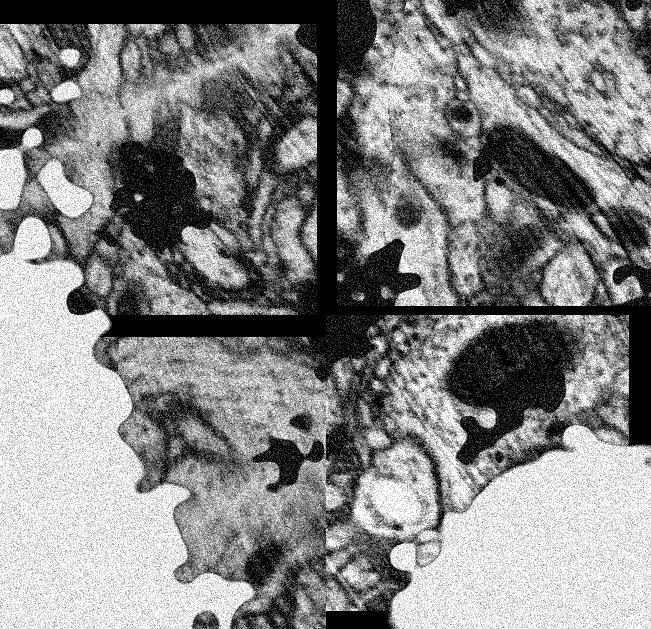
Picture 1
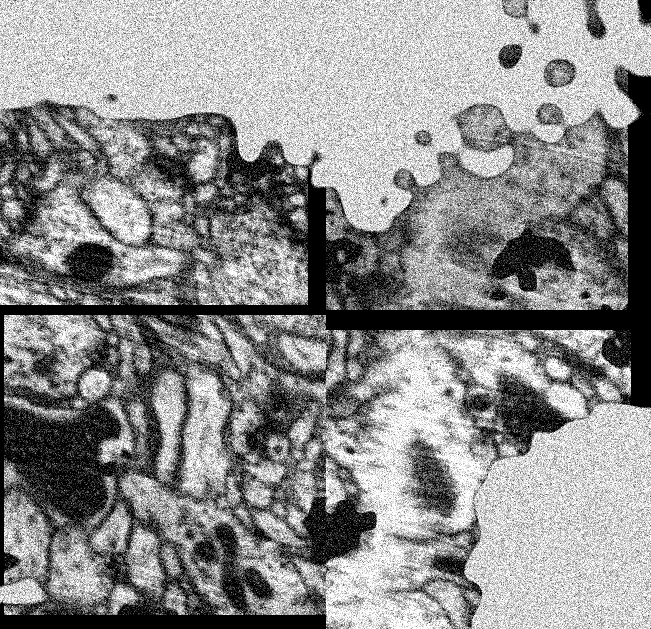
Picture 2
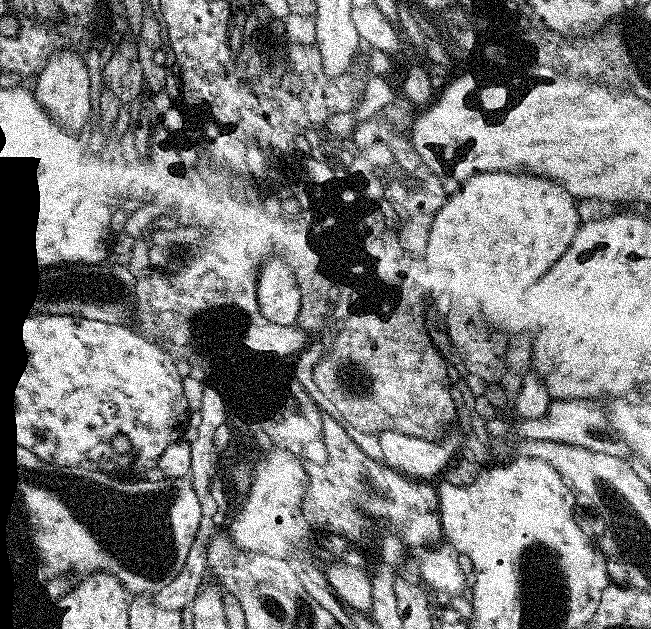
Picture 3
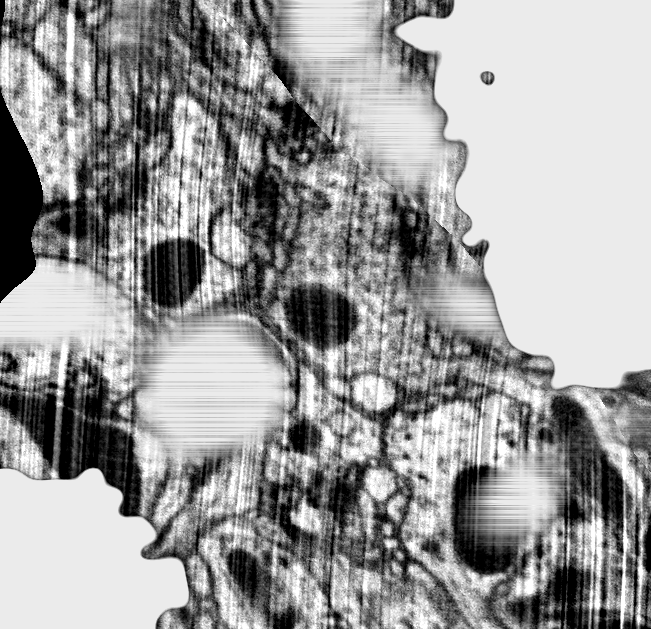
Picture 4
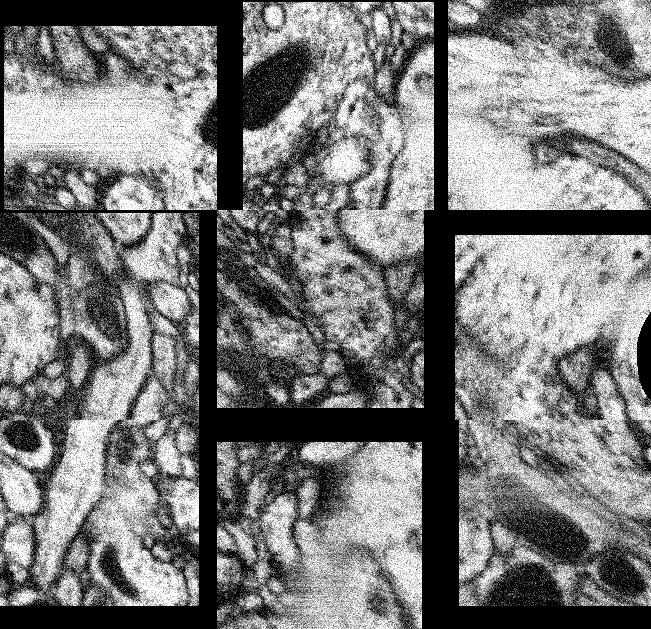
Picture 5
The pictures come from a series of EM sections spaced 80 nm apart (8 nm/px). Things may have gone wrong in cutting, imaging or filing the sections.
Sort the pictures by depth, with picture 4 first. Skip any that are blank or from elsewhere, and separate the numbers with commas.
4, 3, 2, 5, 1

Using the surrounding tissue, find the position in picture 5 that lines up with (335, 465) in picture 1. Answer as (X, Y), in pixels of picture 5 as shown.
(89, 173)

